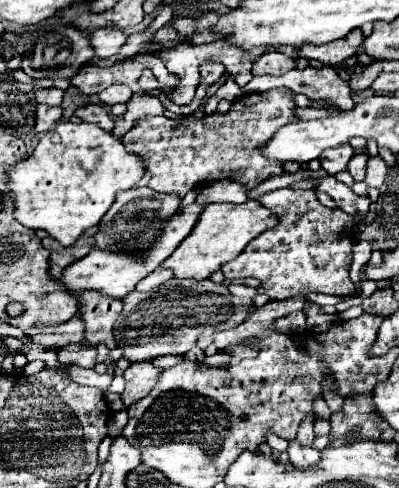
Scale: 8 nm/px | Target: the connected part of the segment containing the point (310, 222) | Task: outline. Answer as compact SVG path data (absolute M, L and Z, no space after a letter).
M280 188L274 192L268 192L258 198L262 206L268 206L268 210L274 212L278 218L278 224L272 230L262 232L246 250L234 258L232 262L222 266L222 272L228 280L238 280L238 278L258 278L262 282L264 292L268 294L270 300L288 300L294 296L306 298L312 292L320 294L334 294L334 296L346 296L354 290L354 282L350 280L350 262L352 262L352 240L354 240L355 222L351 216L339 208L324 208L315 194L315 190Z

